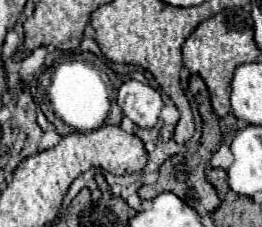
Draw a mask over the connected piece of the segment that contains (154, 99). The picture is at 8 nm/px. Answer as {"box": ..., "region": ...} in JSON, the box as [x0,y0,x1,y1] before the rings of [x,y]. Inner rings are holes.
{"box":[118,80,164,128],"region":[[[130,80],[120,86],[118,106],[122,108],[124,116],[128,116],[136,126],[152,128],[158,122],[164,102],[160,92],[150,84]]]}

